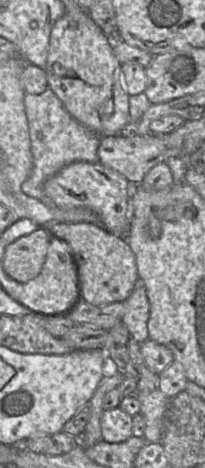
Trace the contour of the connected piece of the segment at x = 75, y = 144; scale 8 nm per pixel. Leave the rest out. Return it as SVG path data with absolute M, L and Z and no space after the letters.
M50 88L38 95L25 93L24 106L29 127L33 167L22 184L22 192L30 197L46 201L44 184L63 167L76 161L98 162L97 150L100 136L75 120Z

